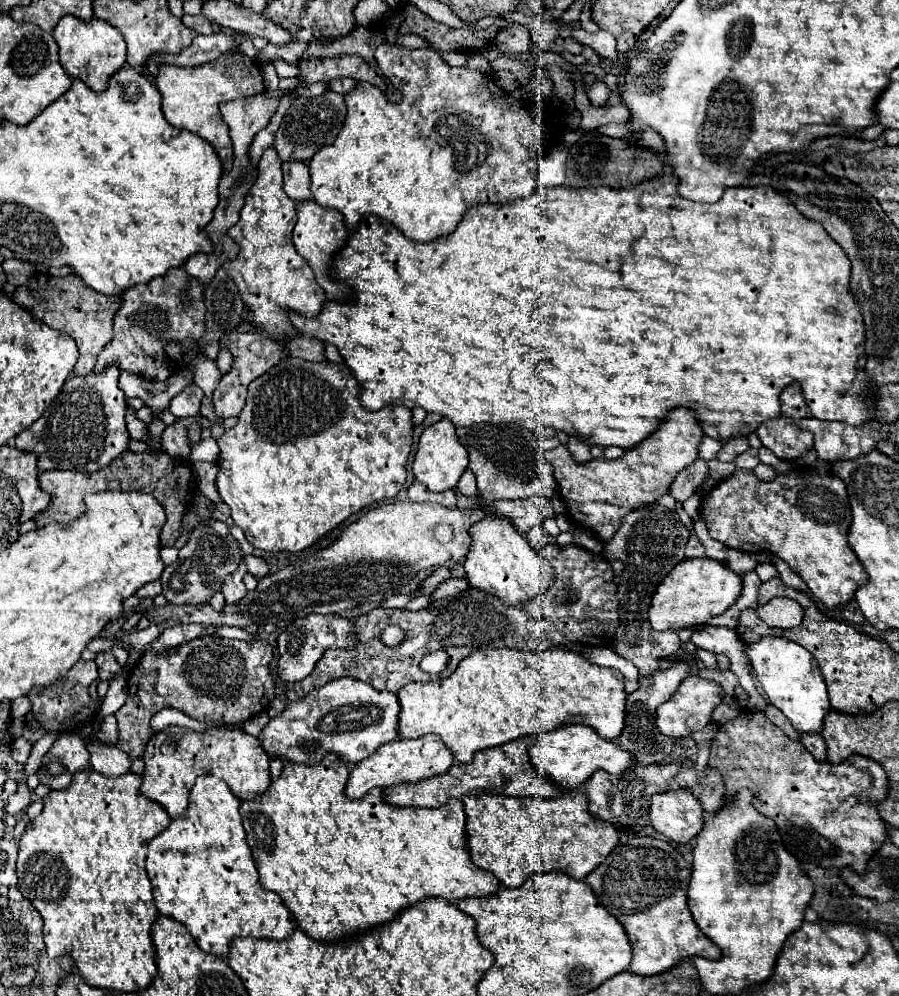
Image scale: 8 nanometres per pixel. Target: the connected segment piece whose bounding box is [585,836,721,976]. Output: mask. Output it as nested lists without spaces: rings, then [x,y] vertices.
[[[633,836],[629,842],[617,844],[605,862],[585,878],[601,906],[615,916],[627,932],[633,948],[631,972],[653,976],[671,970],[691,956],[707,960],[721,956],[719,946],[699,930],[687,908],[689,878],[691,864],[669,842],[651,836]]]

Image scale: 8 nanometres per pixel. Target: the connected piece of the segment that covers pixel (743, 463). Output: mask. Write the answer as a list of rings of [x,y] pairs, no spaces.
[[[749,448],[747,452],[743,452],[743,454],[739,454],[739,456],[735,458],[735,466],[737,466],[737,468],[753,470],[757,464],[759,464],[759,458],[757,458],[757,450],[755,450],[755,448]]]

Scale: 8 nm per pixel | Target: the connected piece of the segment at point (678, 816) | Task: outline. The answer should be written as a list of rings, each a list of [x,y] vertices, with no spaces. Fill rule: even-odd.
[[[689,788],[669,790],[651,798],[649,818],[667,840],[687,844],[703,828],[703,806]]]

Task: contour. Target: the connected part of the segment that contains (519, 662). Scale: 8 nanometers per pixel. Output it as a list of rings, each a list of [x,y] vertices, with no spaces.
[[[563,646],[551,648],[547,652],[517,652],[517,650],[507,650],[507,648],[503,648],[503,650],[479,650],[479,652],[473,652],[471,656],[467,656],[449,678],[445,678],[441,682],[425,682],[425,684],[413,682],[413,684],[407,684],[405,688],[401,688],[397,692],[397,698],[399,698],[399,704],[401,704],[401,712],[399,712],[399,740],[409,740],[409,738],[423,736],[423,734],[437,734],[439,738],[443,738],[445,746],[451,750],[451,754],[455,756],[455,760],[459,764],[469,764],[469,760],[473,760],[473,754],[479,752],[479,750],[495,748],[495,746],[507,744],[511,740],[523,738],[523,736],[539,736],[539,734],[551,732],[555,728],[561,728],[565,724],[585,724],[585,726],[591,726],[603,740],[615,742],[619,738],[621,726],[625,722],[623,674],[613,670],[613,668],[601,668],[597,664],[591,664],[591,662],[587,662],[587,658],[581,652],[569,652]]]

